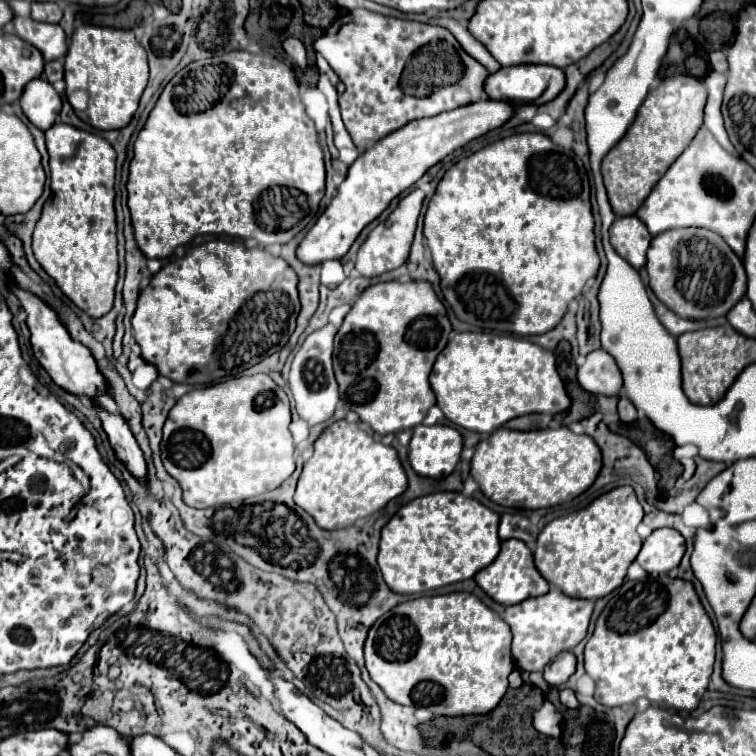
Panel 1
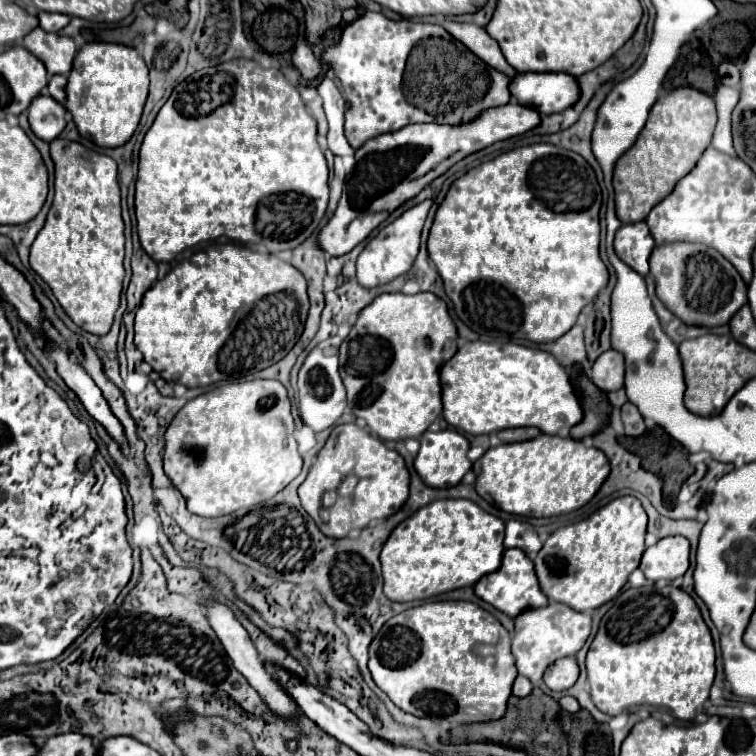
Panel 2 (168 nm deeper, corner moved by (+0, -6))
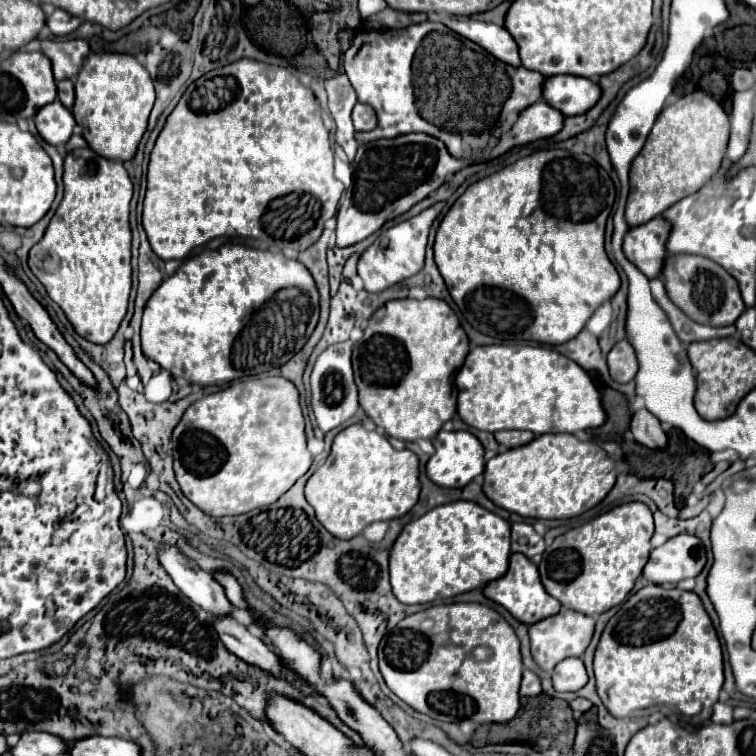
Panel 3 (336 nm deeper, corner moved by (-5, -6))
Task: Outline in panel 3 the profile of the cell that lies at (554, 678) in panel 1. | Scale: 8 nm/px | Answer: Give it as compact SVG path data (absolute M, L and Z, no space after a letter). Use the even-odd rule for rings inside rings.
M570 657L570 659L560 661L554 669L552 683L554 683L556 691L578 691L578 689L582 689L588 683L588 675L586 675L582 659Z

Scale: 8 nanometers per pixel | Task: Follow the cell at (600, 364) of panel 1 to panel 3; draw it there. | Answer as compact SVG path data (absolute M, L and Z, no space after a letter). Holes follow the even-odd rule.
M626 339L618 341L610 349L608 367L610 367L610 377L618 383L628 383L638 373L638 361L636 361L636 355L634 355L634 349Z

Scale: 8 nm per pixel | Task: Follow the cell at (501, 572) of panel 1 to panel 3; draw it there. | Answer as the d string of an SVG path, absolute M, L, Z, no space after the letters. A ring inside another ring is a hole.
M514 553L510 557L510 569L506 571L506 575L496 581L490 581L484 587L484 595L488 599L492 599L494 603L506 607L524 625L532 625L532 623L542 621L546 617L552 617L560 611L560 603L554 597L546 595L546 589L540 583L540 575L538 575L536 565L522 553Z

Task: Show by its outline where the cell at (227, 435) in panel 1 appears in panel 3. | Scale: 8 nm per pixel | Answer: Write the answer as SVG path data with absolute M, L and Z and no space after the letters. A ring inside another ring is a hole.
M282 377L234 381L230 387L192 403L172 433L174 471L182 493L212 517L242 515L280 499L308 469L312 453L306 447L304 417L294 383Z

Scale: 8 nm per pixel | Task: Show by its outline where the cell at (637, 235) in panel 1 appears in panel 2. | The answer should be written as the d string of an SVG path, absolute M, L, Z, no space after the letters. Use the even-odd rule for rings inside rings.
M629 223L621 225L615 233L615 251L631 269L639 275L649 273L649 255L655 247L655 241L647 229L647 223Z

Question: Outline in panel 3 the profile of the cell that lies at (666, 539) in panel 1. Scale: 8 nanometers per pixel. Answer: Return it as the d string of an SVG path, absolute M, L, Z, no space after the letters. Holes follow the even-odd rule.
M676 535L656 547L644 567L650 583L678 583L696 577L706 565L706 549L696 535Z

